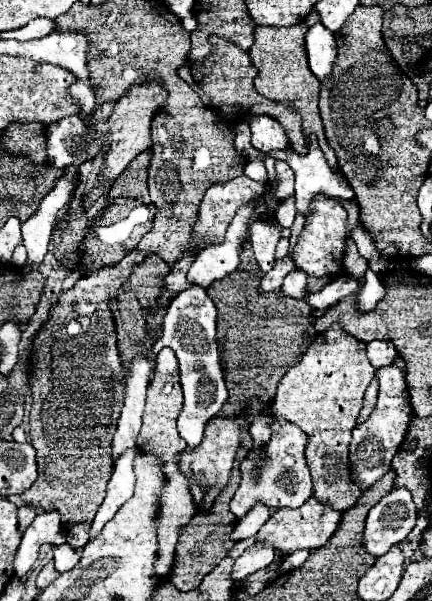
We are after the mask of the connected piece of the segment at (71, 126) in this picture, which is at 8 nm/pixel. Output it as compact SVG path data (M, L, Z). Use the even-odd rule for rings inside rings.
M79 115L65 117L47 127L47 153L57 169L81 165L101 151L101 143L91 139L95 129L87 127Z

